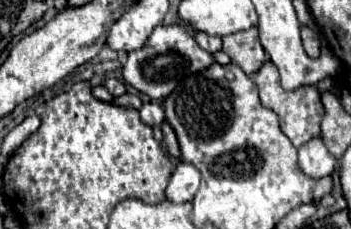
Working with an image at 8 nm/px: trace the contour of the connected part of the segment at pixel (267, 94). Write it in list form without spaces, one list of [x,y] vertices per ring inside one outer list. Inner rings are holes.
[[[269,59],[255,73],[255,83],[259,87],[259,97],[261,97],[263,107],[269,107],[279,115],[279,123],[283,127],[283,133],[291,139],[291,143],[295,147],[301,147],[307,139],[313,139],[315,135],[321,135],[319,125],[323,119],[323,103],[321,103],[321,97],[319,97],[319,91],[315,85],[303,85],[303,87],[297,87],[293,91],[285,91],[279,85],[277,67]]]

